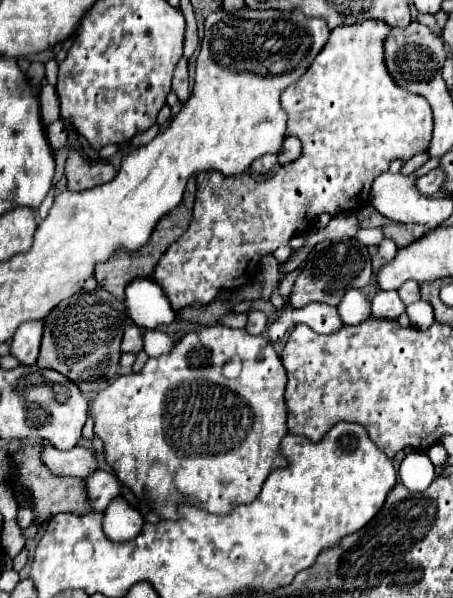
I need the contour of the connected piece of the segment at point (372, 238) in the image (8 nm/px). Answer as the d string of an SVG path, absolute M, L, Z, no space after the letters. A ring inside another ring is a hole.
M366 228L366 230L360 230L360 234L356 234L356 240L362 242L364 246L370 246L370 244L378 246L384 240L384 234L378 228Z

